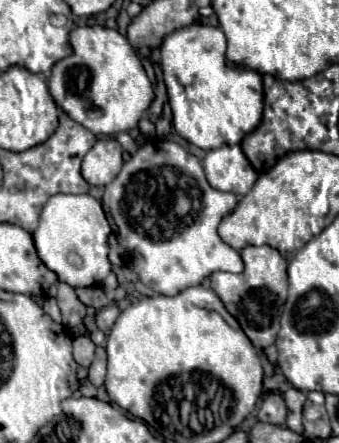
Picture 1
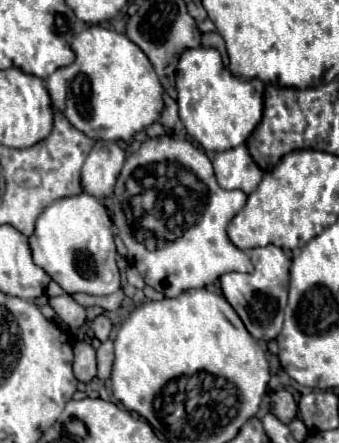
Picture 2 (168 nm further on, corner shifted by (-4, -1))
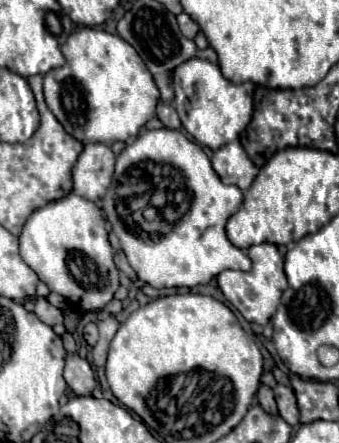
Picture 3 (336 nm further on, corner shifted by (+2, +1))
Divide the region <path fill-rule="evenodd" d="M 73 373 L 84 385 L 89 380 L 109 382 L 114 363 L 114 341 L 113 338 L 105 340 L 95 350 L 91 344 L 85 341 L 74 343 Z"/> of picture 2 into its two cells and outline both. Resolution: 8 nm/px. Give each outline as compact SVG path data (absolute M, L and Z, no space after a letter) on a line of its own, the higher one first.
M113 338L105 340L101 346L96 349L97 374L96 380L105 380L109 382L114 363L114 341Z
M85 341L74 343L73 373L84 385L89 380L95 381L97 374L96 350Z

